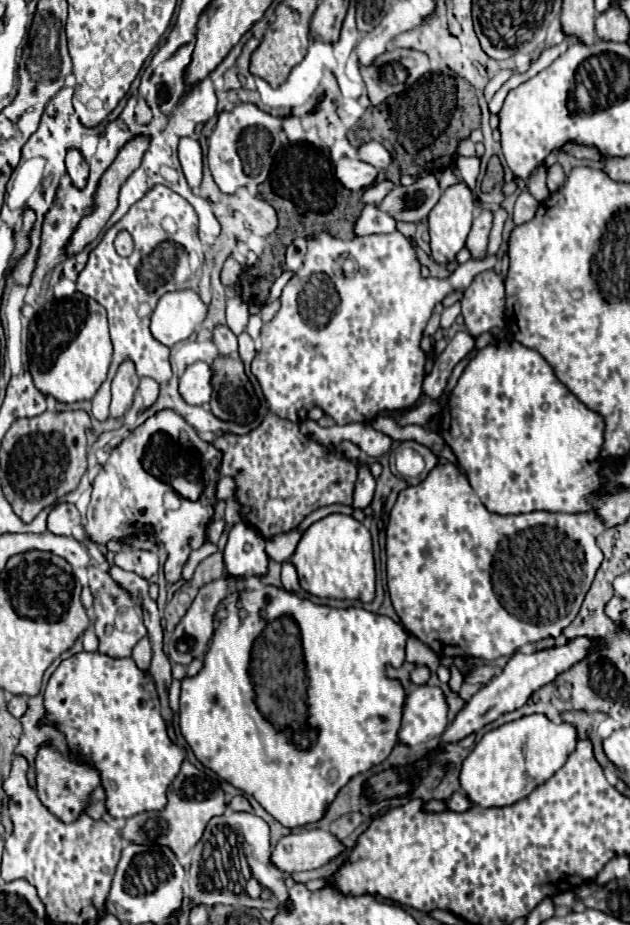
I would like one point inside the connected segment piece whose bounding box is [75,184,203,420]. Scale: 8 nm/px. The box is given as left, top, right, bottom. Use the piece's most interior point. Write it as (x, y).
(168, 256)

